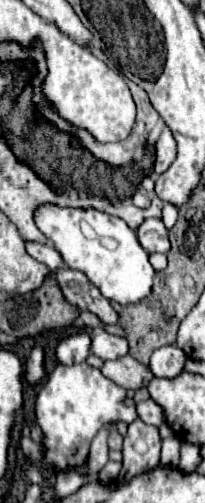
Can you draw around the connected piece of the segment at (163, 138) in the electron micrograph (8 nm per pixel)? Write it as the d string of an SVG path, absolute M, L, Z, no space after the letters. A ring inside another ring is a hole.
M164 128L158 142L156 142L156 162L154 162L154 172L166 172L172 164L172 160L176 160L176 140L170 132L170 128Z

